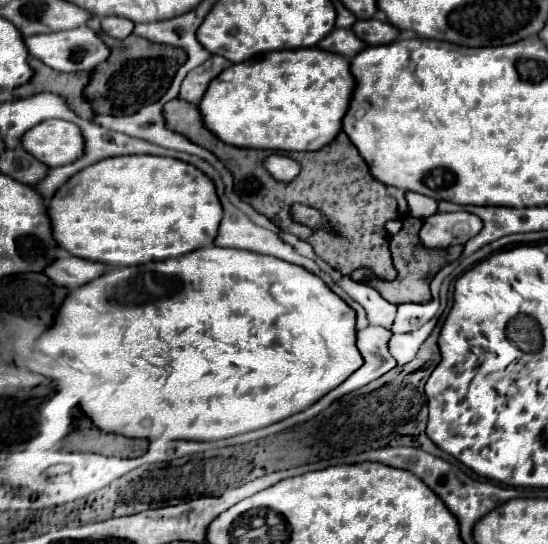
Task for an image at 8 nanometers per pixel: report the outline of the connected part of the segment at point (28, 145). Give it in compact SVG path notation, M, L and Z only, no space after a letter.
M47 119L25 131L21 145L39 163L47 167L61 167L75 161L83 153L83 137L75 125L59 119Z

